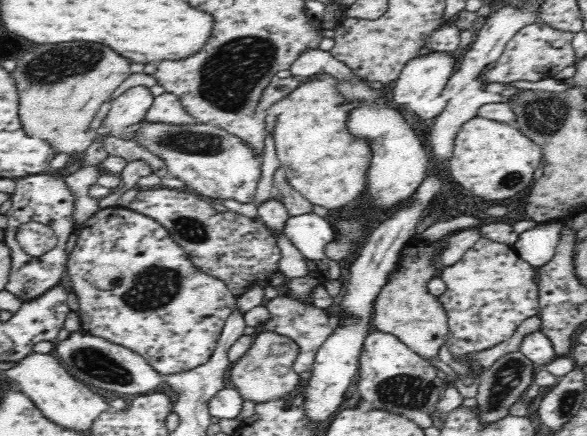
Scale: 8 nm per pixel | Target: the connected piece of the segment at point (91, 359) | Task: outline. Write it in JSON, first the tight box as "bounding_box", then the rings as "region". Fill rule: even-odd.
{"bounding_box":[55,328,163,394],"region":[[[83,328],[70,333],[67,339],[55,343],[55,353],[65,369],[84,384],[115,391],[115,393],[147,394],[157,391],[163,382],[162,375],[147,363],[147,360],[131,349],[109,339],[89,335]]]}

